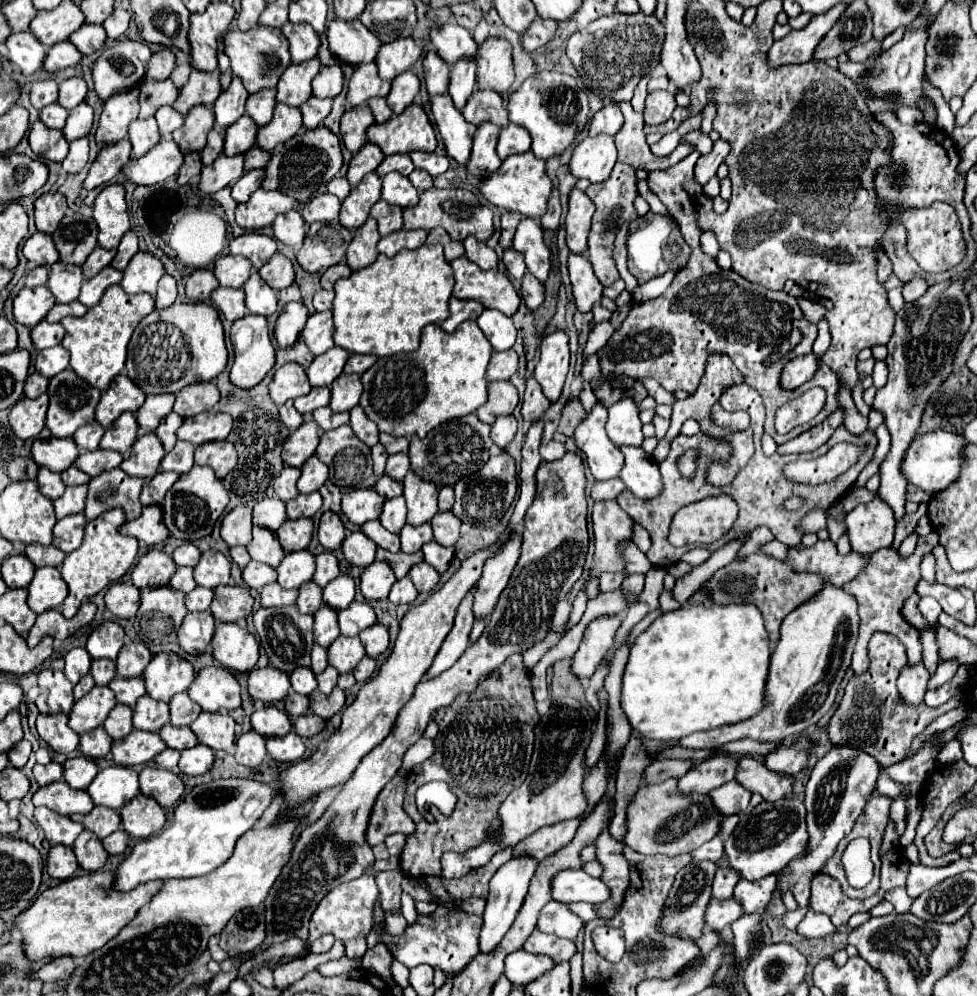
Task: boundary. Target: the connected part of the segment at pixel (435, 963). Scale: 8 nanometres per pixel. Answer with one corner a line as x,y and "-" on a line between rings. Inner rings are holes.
438,907
432,913
432,919
418,919
416,925
408,927
404,935
390,937
386,931
382,933
382,943
390,947
390,951
396,955
398,961
402,961
406,967
416,967
420,963
428,963
432,967
442,969
446,975
458,975
476,955
476,939
480,933
482,917
466,911
452,911
446,907

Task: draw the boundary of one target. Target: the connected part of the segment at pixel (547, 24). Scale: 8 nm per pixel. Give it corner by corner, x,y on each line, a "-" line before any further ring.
538,17
538,19
528,27
528,31
522,35
522,49
524,49
524,51
536,51
538,47
544,47
544,45
554,37
556,27
558,27
556,21

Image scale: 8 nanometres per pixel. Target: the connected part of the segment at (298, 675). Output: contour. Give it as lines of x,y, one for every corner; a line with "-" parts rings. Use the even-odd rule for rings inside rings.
298,667
296,671
292,671
290,681
292,681
292,689
300,695
310,695
316,689
316,677
310,667

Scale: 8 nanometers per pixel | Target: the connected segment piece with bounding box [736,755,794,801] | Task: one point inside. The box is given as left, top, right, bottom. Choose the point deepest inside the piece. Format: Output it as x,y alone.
752,774

